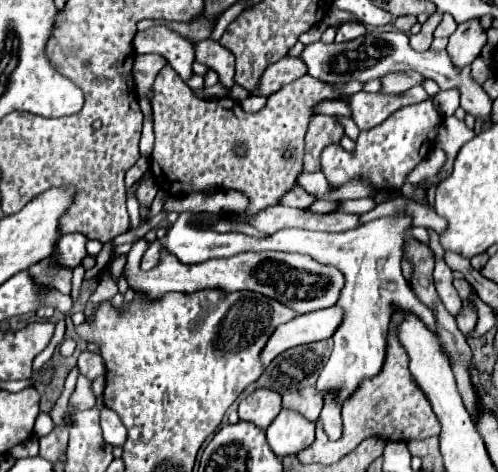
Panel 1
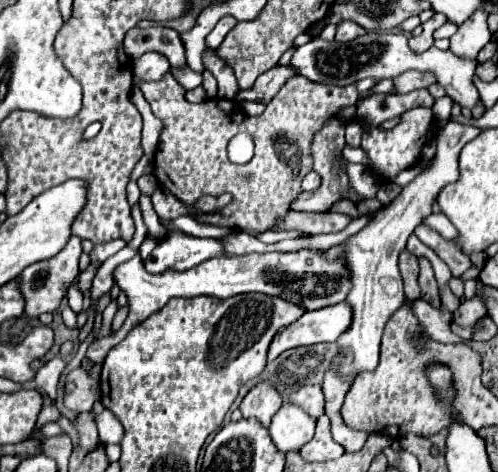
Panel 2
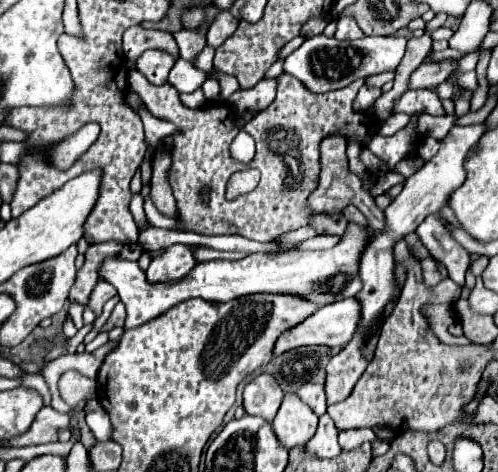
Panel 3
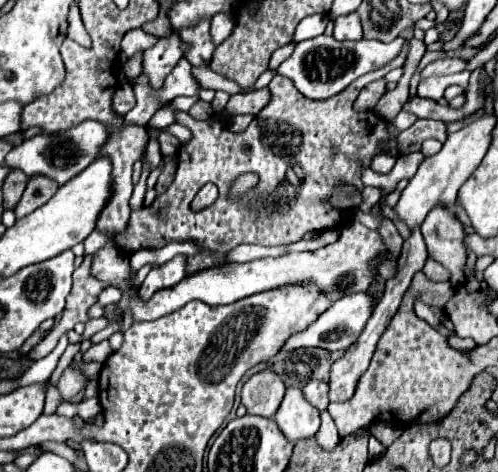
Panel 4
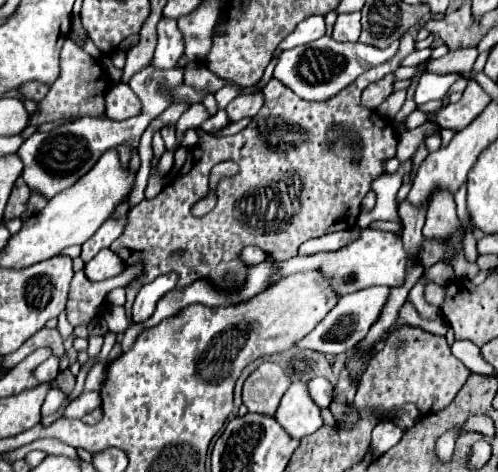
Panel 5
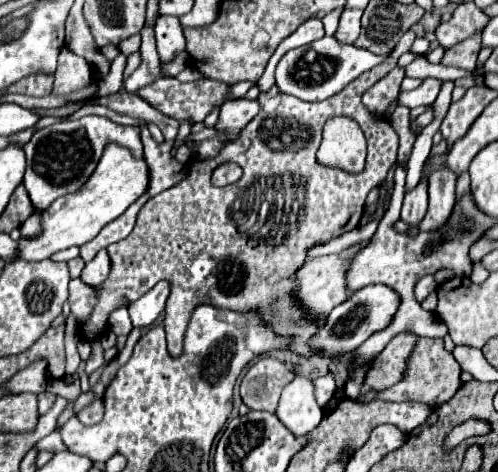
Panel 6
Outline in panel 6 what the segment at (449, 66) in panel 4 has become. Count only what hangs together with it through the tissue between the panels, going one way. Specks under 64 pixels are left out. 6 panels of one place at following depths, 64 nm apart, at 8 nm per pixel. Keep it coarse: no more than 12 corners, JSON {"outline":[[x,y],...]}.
{"outline":[[482,34],[448,48],[442,64],[472,72]]}

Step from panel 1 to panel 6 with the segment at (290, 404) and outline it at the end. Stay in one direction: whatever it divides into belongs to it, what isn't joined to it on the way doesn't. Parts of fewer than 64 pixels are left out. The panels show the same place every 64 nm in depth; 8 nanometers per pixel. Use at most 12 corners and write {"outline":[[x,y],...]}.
{"outline":[[332,376],[314,380],[316,400],[324,406],[336,392]]}

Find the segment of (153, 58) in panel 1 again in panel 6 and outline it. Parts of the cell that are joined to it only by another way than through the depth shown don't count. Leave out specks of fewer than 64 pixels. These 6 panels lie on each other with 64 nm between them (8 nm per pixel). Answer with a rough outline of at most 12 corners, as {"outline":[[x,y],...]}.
{"outline":[[158,16],[156,44],[162,62],[186,48],[180,20]]}

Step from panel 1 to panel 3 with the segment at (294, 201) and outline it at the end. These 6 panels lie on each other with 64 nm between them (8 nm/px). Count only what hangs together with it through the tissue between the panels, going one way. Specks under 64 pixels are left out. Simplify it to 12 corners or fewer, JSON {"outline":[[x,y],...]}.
{"outline":[[342,136],[322,140],[322,182],[308,206],[340,214],[354,204],[370,232],[384,212],[348,170]]}

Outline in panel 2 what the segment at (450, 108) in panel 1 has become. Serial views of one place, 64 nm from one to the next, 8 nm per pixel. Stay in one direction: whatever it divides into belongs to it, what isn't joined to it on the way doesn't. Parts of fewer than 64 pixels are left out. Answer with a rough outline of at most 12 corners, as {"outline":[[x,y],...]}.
{"outline":[[438,98],[432,112],[438,120],[450,118],[452,98]]}

